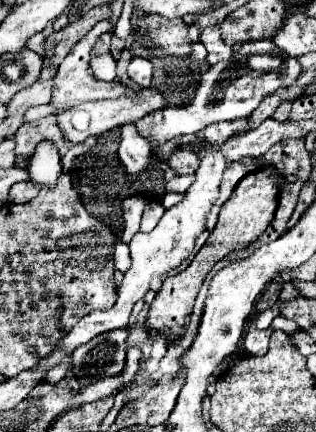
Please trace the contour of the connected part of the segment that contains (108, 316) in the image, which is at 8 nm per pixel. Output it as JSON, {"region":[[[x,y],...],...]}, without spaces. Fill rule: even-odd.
{"region":[[[241,118],[233,121],[223,121],[214,124],[214,126],[206,126],[204,132],[204,138],[206,142],[210,142],[214,148],[206,154],[206,158],[200,162],[200,168],[196,170],[196,178],[192,182],[192,186],[184,192],[184,198],[182,202],[178,202],[176,206],[168,208],[164,212],[164,216],[160,218],[158,226],[152,230],[152,232],[138,232],[134,234],[132,242],[130,242],[130,256],[132,256],[132,266],[130,270],[124,274],[124,280],[120,284],[120,290],[118,290],[118,300],[112,308],[108,310],[96,310],[96,312],[90,312],[86,314],[84,318],[78,320],[78,324],[68,332],[64,334],[54,350],[64,350],[64,356],[62,356],[62,362],[60,364],[54,364],[50,368],[46,368],[46,378],[42,380],[44,384],[58,384],[68,368],[70,368],[70,362],[72,362],[72,352],[80,346],[80,344],[86,344],[90,342],[94,336],[98,334],[104,334],[104,332],[110,332],[110,330],[116,330],[116,328],[126,328],[128,326],[128,318],[130,318],[130,310],[132,306],[144,298],[144,294],[150,290],[150,284],[156,276],[162,276],[162,274],[168,274],[172,268],[176,268],[182,260],[186,260],[192,250],[194,250],[194,242],[198,238],[198,234],[204,230],[204,224],[206,224],[206,216],[208,212],[212,210],[214,202],[218,200],[218,190],[220,190],[220,180],[222,180],[222,172],[226,168],[226,158],[220,154],[220,144],[224,144],[230,136],[238,134],[238,130],[246,130],[246,120],[248,118]]]}

